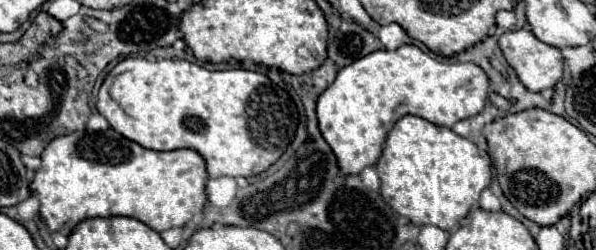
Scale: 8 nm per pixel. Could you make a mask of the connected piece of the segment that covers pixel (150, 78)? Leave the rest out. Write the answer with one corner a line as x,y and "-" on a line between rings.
124,59
104,79
96,109
122,137
154,151
192,149
206,161
208,177
252,177
266,171
290,145
298,111
290,95
266,75
246,69
210,71
182,59

